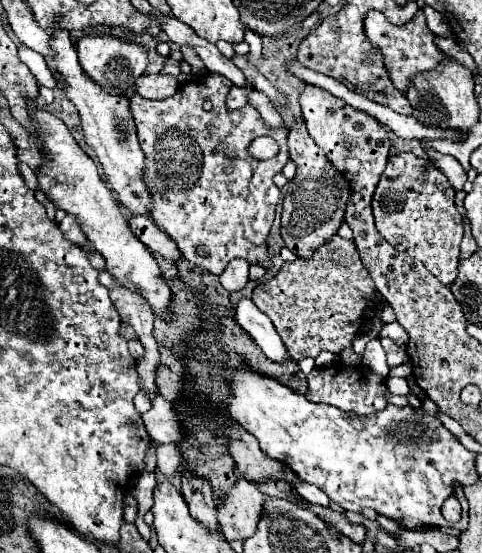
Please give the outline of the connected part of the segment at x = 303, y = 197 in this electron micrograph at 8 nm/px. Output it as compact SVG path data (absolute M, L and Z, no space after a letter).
M298 121L288 135L290 159L296 163L296 177L288 183L288 191L282 203L282 239L286 247L298 257L310 257L316 247L326 243L340 227L344 219L344 207L348 203L348 181L328 163L324 151L312 141L304 121Z

